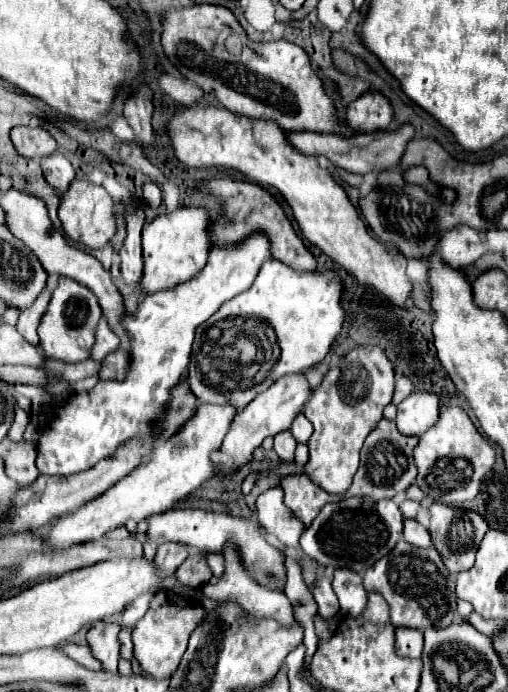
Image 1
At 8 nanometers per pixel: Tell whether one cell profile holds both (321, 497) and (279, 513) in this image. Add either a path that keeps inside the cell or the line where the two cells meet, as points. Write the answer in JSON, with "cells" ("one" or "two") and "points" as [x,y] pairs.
{"cells":"two","points":[[280,485],[284,492],[284,503],[306,527]]}

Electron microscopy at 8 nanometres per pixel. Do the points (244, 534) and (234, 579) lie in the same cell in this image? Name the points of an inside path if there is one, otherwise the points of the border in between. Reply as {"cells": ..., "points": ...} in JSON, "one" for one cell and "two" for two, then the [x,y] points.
{"cells":"two","points":[[222,553],[224,545],[228,541],[232,541],[237,547],[240,557],[242,557],[243,566],[251,569],[254,579],[261,586],[283,592]]}

